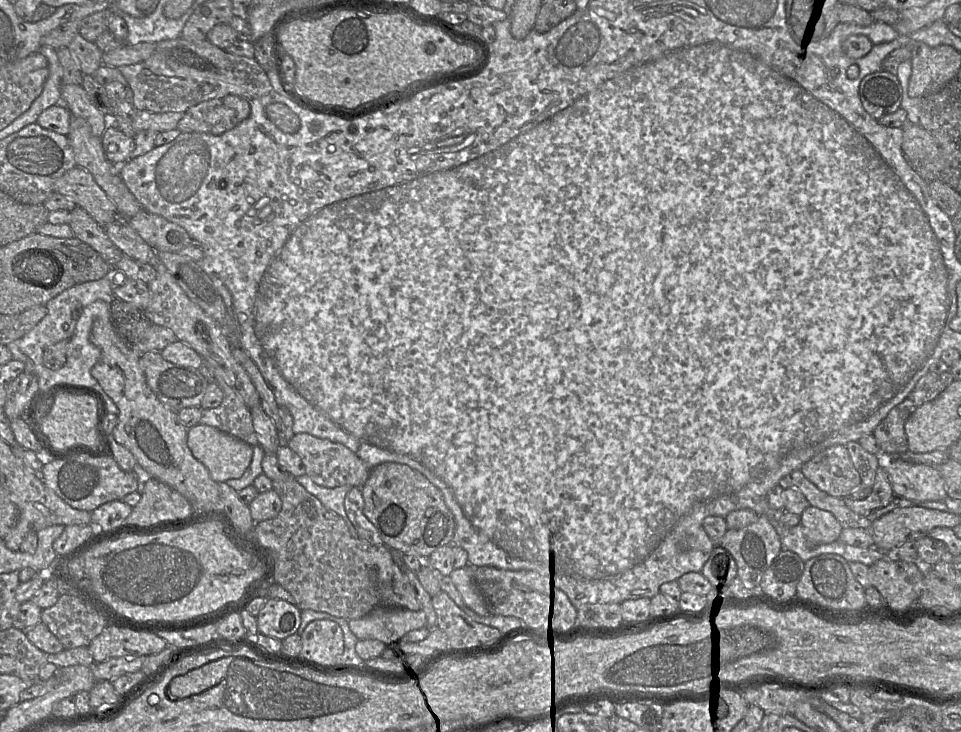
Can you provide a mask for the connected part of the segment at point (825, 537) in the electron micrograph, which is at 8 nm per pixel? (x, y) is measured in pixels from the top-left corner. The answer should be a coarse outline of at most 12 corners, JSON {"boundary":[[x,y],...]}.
{"boundary":[[808,506],[800,519],[810,548],[839,540],[832,513]]}

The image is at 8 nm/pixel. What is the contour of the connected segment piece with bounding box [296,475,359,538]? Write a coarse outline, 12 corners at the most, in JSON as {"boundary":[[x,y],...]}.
{"boundary":[[307,475],[296,480],[326,508],[343,518],[359,538],[346,514],[345,497],[353,487],[322,487]]}

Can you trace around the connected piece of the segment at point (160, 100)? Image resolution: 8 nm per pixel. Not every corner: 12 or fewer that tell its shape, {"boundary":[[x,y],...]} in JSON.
{"boundary":[[160,41],[118,68],[137,110],[182,112],[273,87],[256,59]]}

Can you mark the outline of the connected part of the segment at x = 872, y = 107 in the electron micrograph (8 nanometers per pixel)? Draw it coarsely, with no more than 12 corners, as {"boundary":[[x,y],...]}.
{"boundary":[[890,72],[865,76],[859,95],[876,120],[901,108],[902,87]]}

